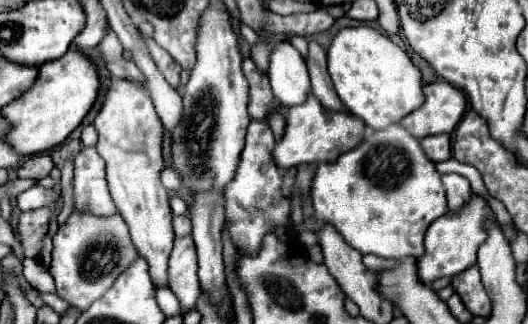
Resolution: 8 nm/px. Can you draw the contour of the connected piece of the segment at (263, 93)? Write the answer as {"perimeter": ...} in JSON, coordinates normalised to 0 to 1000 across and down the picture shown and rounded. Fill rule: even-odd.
{"perimeter":[[[472,179],[460,185],[460,228],[472,253],[472,321],[468,321],[468,346],[475,364],[483,370],[498,370],[502,364],[502,340],[509,327],[517,327],[521,296],[513,284],[509,265],[509,241],[494,241],[494,228],[483,222],[483,204]]]}

